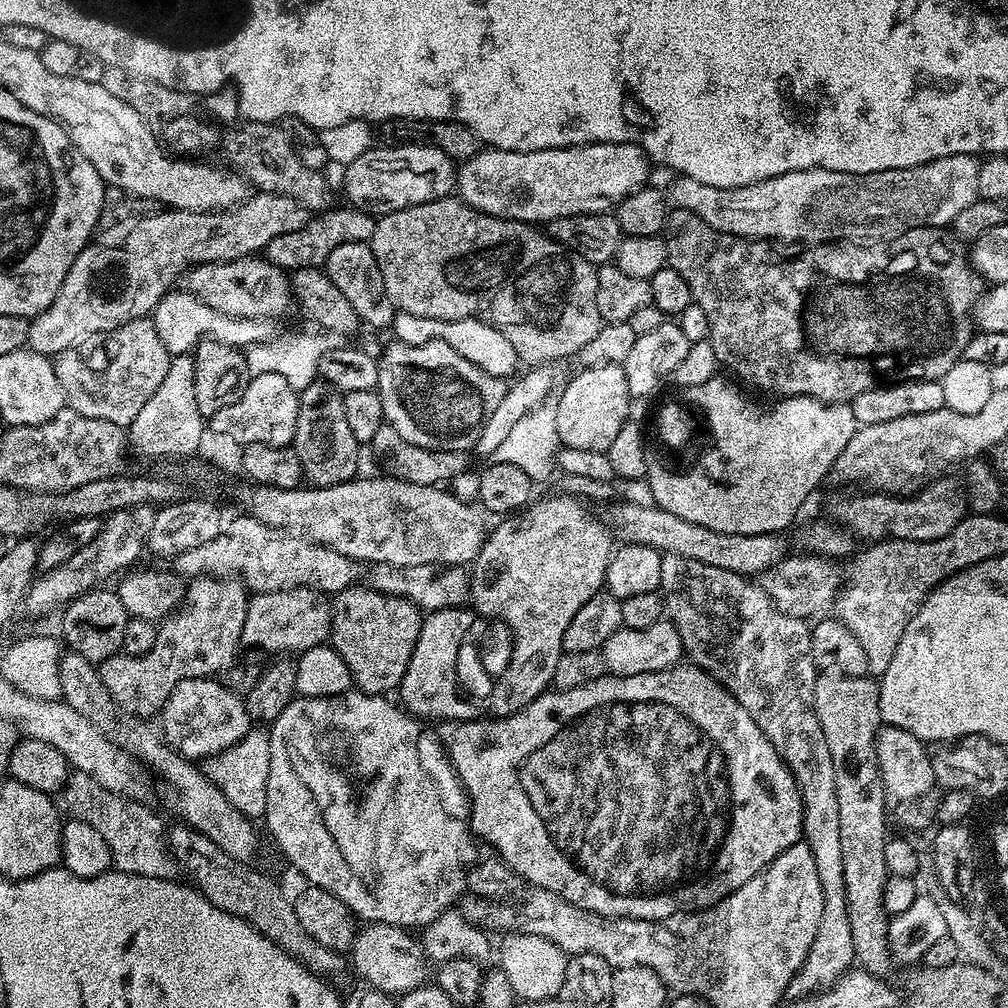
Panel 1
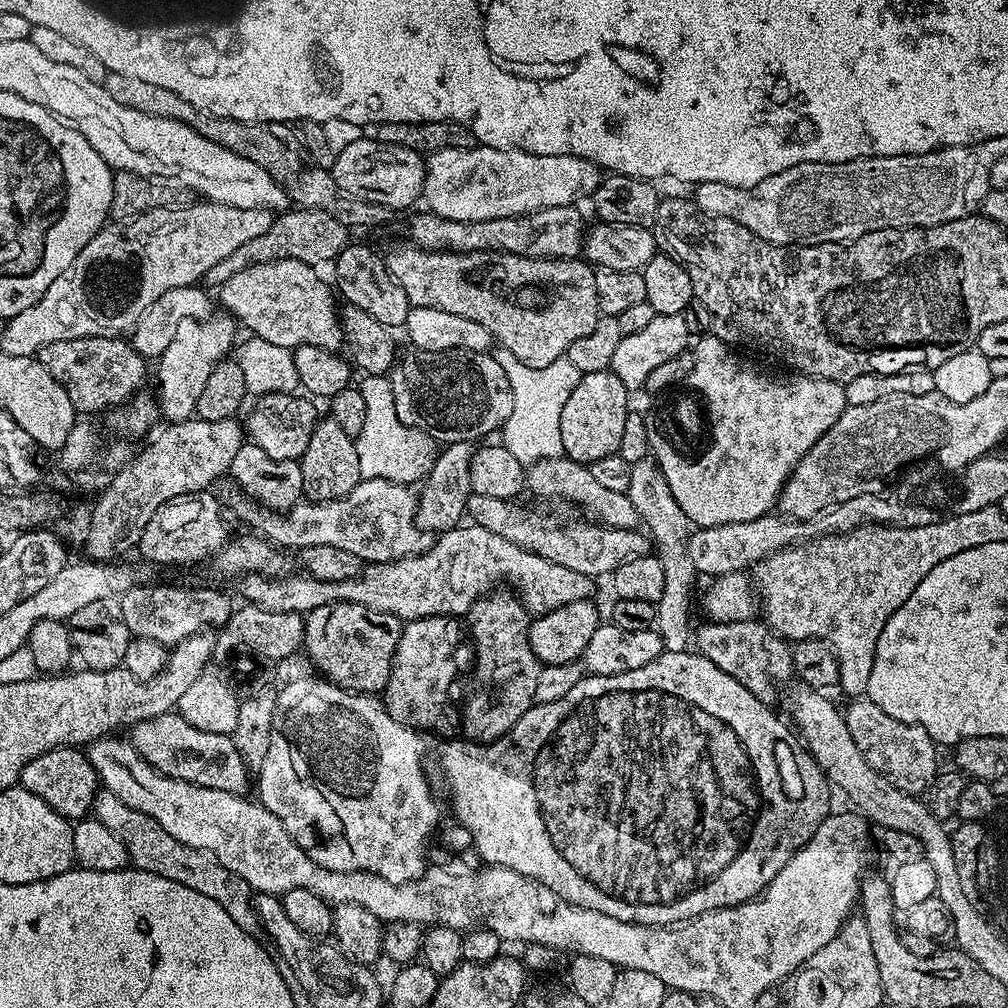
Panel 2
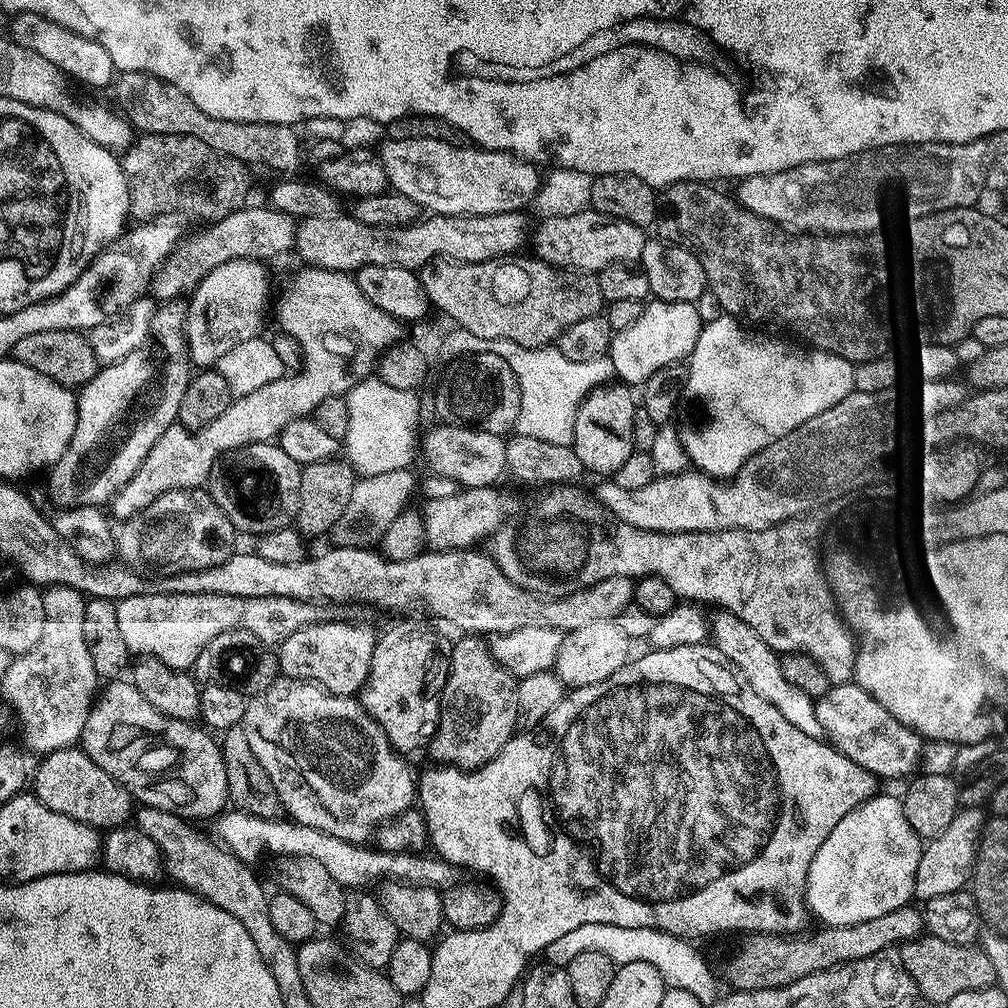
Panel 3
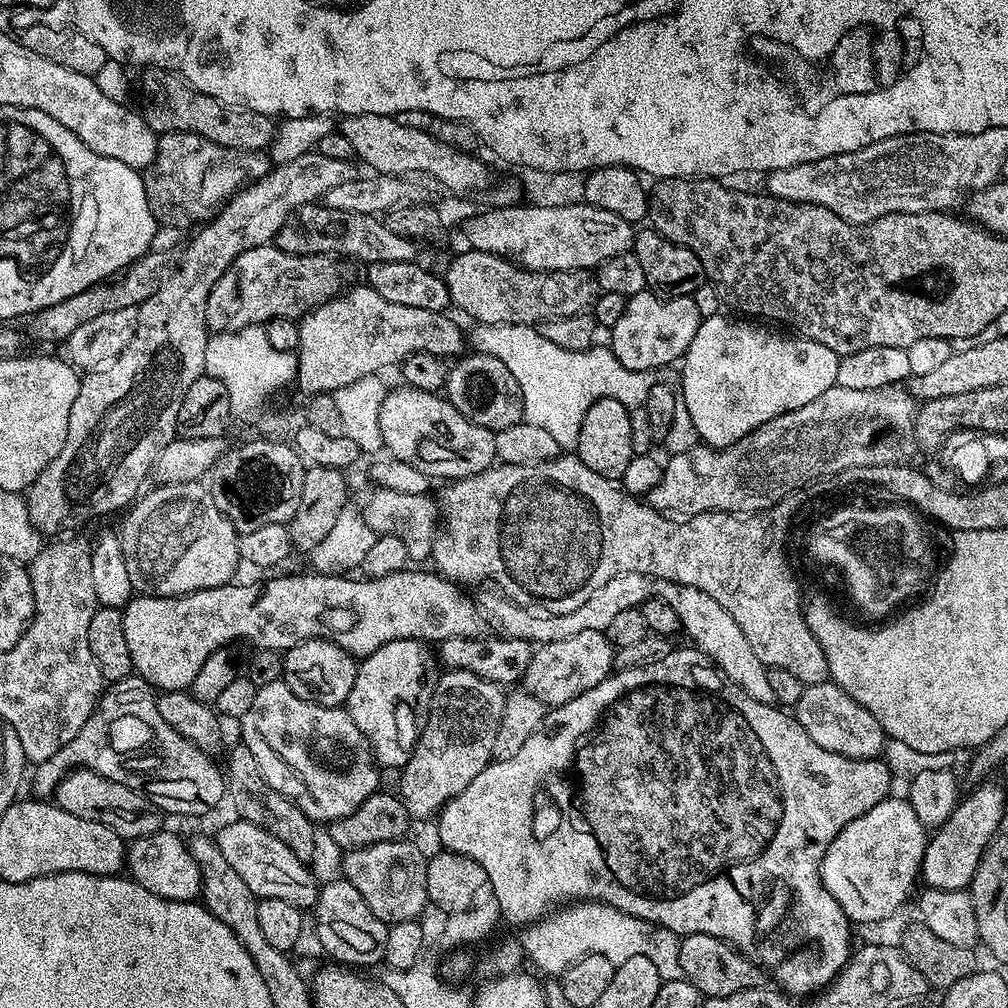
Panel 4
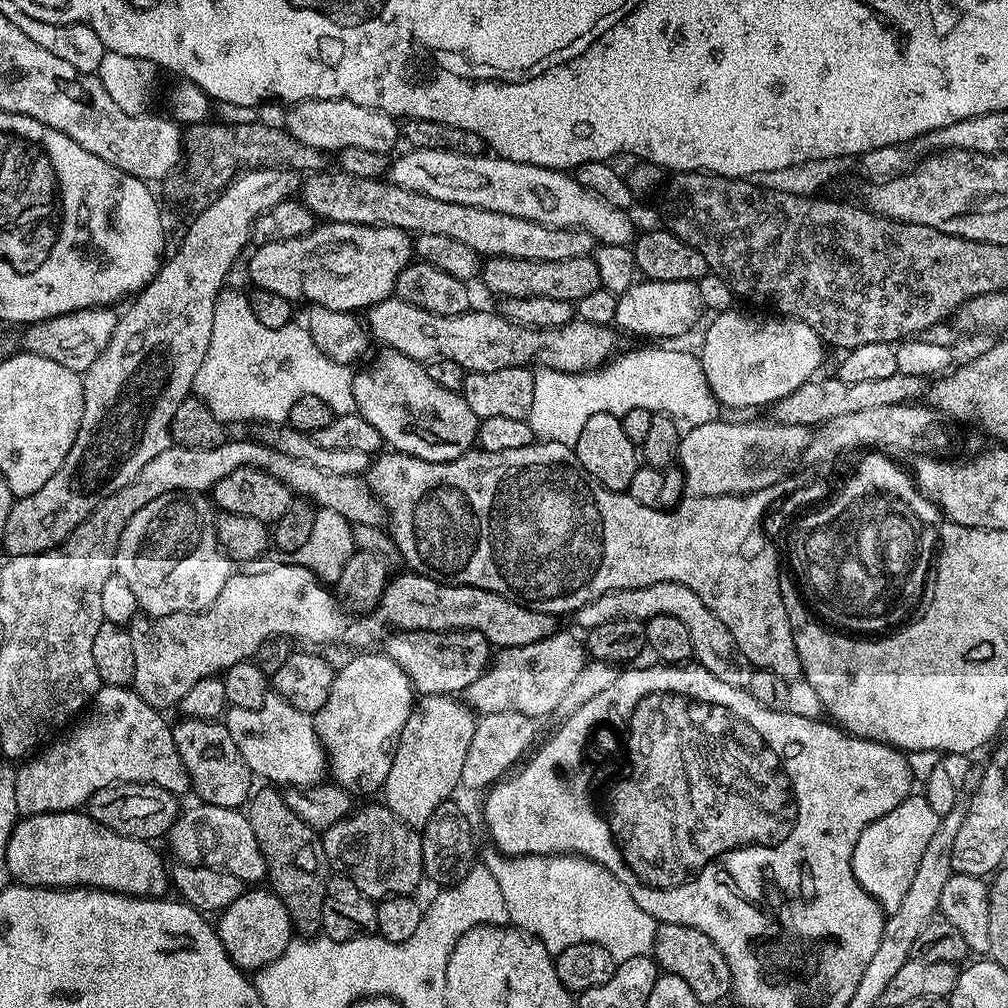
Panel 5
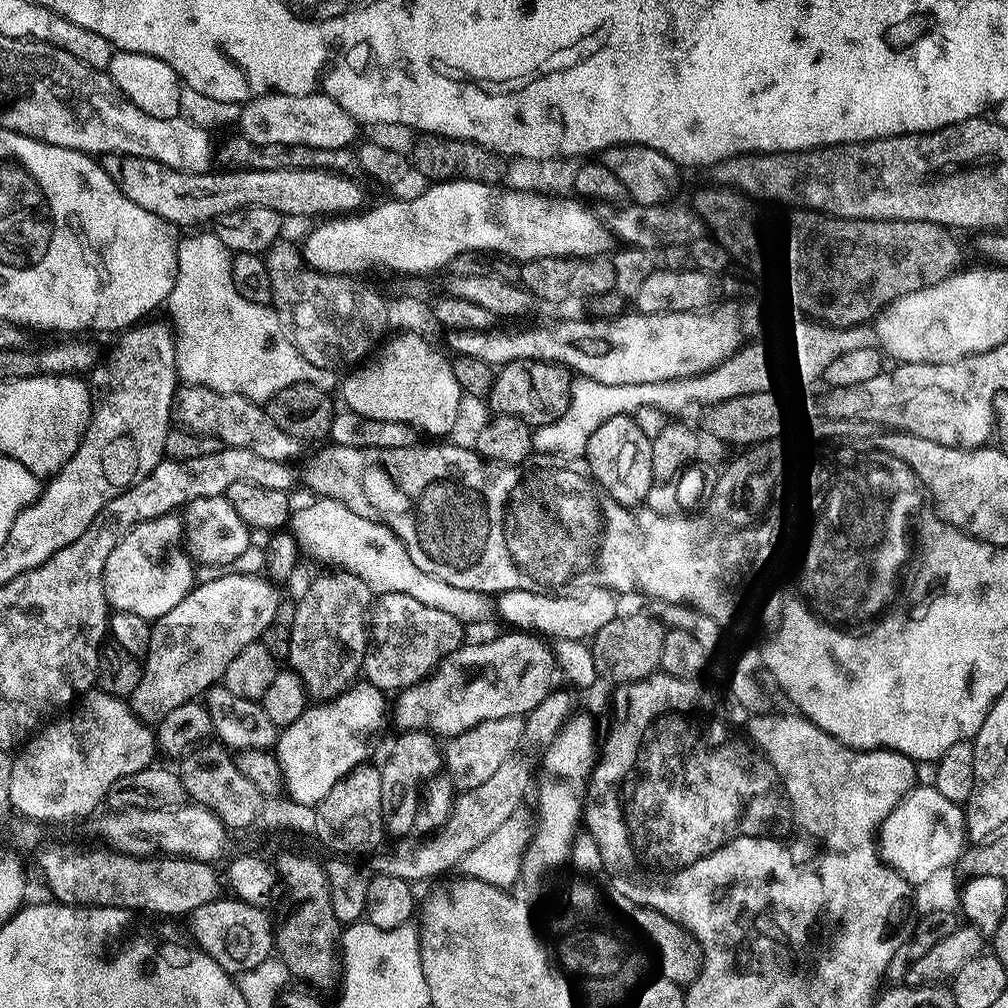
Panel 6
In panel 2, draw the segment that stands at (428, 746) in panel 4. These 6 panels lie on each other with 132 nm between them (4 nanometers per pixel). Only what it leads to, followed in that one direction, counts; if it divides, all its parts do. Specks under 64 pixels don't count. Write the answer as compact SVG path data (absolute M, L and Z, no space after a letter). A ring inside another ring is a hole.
M504 590L489 591L487 596L481 596L474 602L472 611L468 613L467 623L472 623L472 644L476 647L476 680L480 683L480 693L472 696L462 707L462 732L469 740L475 740L478 744L489 744L491 740L497 740L505 736L526 714L526 710L532 707L536 698L538 686L538 674L542 667L540 659L534 654L528 637L528 625L530 613L515 595L500 592Z

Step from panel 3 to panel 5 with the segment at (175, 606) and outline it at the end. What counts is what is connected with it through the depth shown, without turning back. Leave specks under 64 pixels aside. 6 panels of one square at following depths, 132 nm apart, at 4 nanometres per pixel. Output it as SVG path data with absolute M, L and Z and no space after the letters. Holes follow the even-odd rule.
M291 562L276 564L273 568L262 569L261 572L244 572L241 576L240 573L233 574L226 586L222 586L222 594L214 598L209 608L200 612L175 612L154 617L147 614L137 615L128 628L134 642L134 678L131 687L151 708L175 709L180 700L186 698L187 692L198 682L202 682L202 678L220 676L230 666L243 660L252 660L258 646L262 646L262 642L272 636L287 636L296 642L305 640L308 643L305 645L308 646L357 644L357 649L368 650L379 645L376 643L380 639L381 643L393 632L477 632L486 637L489 645L501 649L530 646L530 642L538 642L557 631L557 617L548 612L535 612L525 604L507 600L490 590L461 584L444 584L441 580L422 576L411 570L405 573L405 576L393 575L384 587L382 598L375 608L357 616L347 611L340 612L333 589L321 583L319 577L310 570Z

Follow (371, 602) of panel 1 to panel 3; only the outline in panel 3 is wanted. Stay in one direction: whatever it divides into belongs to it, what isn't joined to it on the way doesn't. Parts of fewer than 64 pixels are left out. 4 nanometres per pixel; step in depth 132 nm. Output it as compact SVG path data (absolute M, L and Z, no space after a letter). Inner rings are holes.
M328 620L325 624L320 623L313 622L304 628L294 630L294 634L290 634L290 638L286 638L278 645L280 671L290 678L321 684L330 694L356 696L370 674L370 666L374 658L374 646L378 635L377 629L372 629L368 624L347 624L344 620Z

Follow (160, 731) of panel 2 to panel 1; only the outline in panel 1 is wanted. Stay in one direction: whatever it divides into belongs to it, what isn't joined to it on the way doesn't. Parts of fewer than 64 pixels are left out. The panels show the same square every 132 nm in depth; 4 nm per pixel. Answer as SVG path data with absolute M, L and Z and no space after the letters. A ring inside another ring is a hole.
M249 727L248 732L234 746L209 756L203 761L202 771L206 779L214 782L222 794L226 794L226 802L234 806L242 814L259 821L266 814L266 782L270 776L270 738L263 727Z

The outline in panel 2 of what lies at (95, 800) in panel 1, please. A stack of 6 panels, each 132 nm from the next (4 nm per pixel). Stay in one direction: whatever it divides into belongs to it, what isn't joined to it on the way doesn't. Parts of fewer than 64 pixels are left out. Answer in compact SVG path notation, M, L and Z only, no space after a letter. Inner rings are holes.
M103 790L97 791L94 805L94 818L106 826L106 830L114 830L118 838L122 838L124 849L128 851L131 867L140 868L150 874L158 874L158 878L170 878L170 882L182 882L182 886L190 886L190 890L198 890L198 894L206 894L206 898L214 898L242 930L256 934L261 931L260 919L256 917L256 901L252 887L238 874L226 870L218 858L208 852L194 850L194 846L186 846L186 842L178 842L178 838L170 838L154 818L126 806L114 794Z

